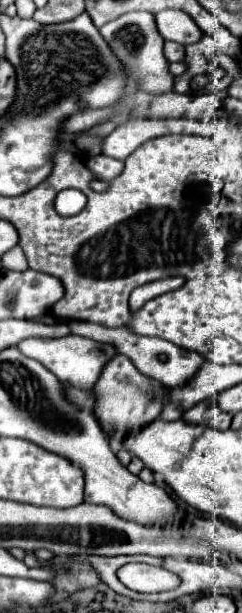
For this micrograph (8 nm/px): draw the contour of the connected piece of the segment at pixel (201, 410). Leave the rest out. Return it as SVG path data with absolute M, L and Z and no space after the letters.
M212 398L204 400L204 404L196 404L196 408L190 408L188 412L184 412L182 420L188 424L202 424L204 422L204 414L206 410L212 406Z

